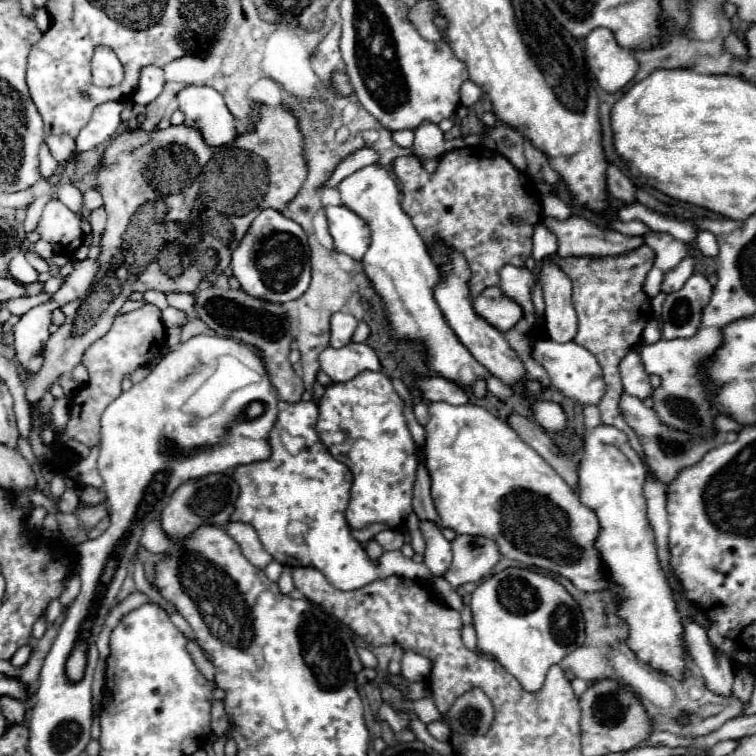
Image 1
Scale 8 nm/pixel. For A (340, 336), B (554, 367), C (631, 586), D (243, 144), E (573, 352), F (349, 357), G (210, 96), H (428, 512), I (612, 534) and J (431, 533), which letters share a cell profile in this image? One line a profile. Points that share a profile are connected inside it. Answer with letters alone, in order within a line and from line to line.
A
B E
C I
D
F
G
H
J

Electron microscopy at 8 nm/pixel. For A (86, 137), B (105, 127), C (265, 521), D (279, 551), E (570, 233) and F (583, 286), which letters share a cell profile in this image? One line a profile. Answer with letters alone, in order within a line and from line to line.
A B
C D
E
F

